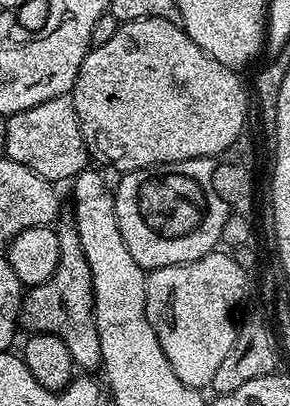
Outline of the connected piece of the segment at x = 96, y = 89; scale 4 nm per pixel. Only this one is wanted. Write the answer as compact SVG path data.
M155 17L123 21L108 43L91 48L76 75L72 96L86 147L97 160L115 165L118 171L197 157L217 158L245 130L246 89L238 77L235 70L205 53L181 25Z

